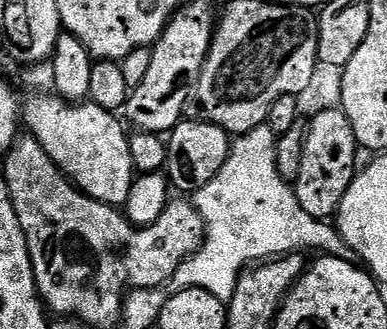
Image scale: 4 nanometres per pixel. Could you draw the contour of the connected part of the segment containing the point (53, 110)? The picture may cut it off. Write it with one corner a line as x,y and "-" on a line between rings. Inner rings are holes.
61,97
35,99
38,100
26,107
29,134
38,140
50,160
79,191
110,207
121,208
128,201
128,193
136,178
130,135
123,120
115,112
100,109
89,101
68,103

